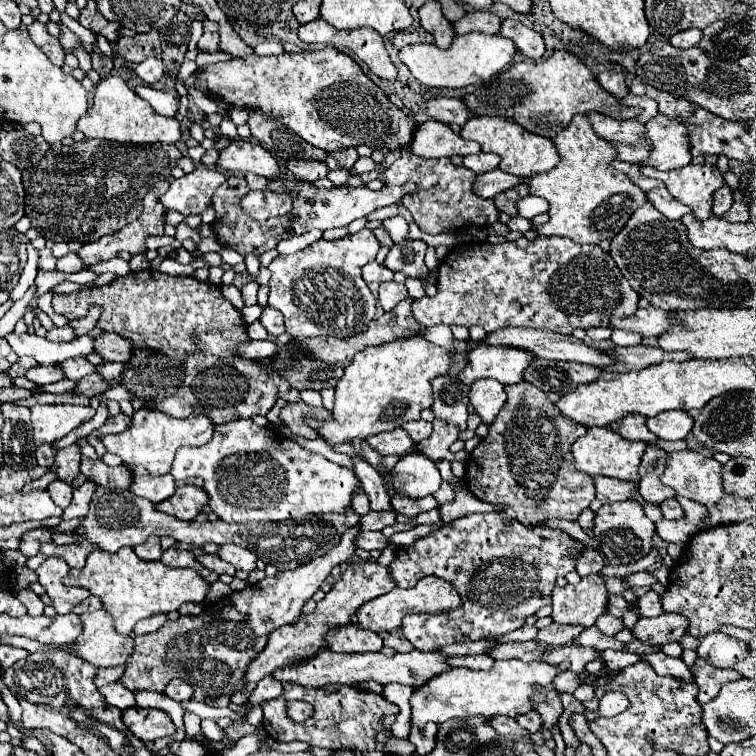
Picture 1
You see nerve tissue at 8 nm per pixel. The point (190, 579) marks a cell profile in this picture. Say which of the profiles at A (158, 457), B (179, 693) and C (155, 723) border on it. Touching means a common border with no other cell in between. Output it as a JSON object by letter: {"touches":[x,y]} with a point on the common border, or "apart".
{"A":"apart","B":"apart","C":"apart"}

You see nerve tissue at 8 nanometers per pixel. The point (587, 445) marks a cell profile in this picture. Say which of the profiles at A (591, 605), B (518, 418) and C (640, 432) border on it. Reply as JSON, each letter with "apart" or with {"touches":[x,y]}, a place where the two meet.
{"A":"apart","B":{"touches":[573,456]},"C":{"touches":[625,438]}}

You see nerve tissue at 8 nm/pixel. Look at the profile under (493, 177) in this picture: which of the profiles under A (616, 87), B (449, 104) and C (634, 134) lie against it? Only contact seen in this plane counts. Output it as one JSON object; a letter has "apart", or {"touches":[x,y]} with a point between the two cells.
{"A":"apart","B":"apart","C":"apart"}

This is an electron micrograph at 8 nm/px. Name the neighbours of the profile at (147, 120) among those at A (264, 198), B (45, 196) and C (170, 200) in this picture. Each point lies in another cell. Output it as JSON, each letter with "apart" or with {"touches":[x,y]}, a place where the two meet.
{"A":"apart","B":{"touches":[129,143]},"C":"apart"}

